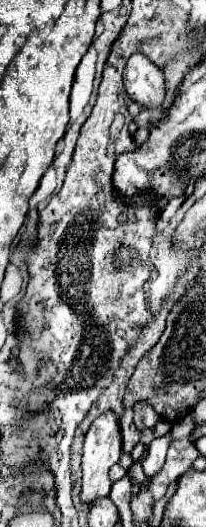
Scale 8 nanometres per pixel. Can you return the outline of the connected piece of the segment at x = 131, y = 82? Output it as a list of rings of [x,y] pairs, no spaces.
[[[136,52],[130,56],[124,68],[124,88],[128,96],[140,106],[160,106],[164,100],[162,70],[154,62],[150,62],[148,56]]]

